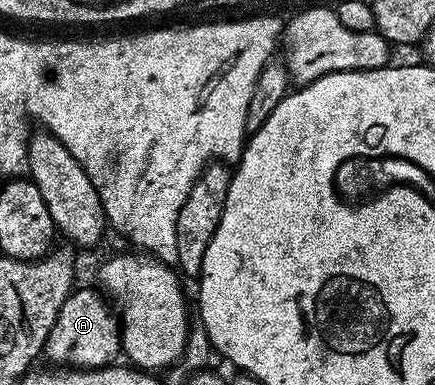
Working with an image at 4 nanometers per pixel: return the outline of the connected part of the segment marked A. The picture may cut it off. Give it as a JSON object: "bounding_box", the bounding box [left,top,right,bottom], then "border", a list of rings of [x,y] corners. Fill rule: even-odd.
{"bounding_box":[46,288,121,369],"border":[[[73,288],[66,303],[62,303],[62,311],[58,311],[58,319],[48,336],[46,357],[56,367],[103,369],[121,356],[120,322],[114,316],[113,306],[103,292],[95,288],[80,288]]]}

